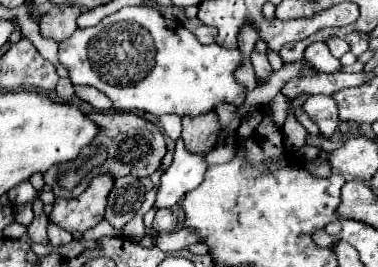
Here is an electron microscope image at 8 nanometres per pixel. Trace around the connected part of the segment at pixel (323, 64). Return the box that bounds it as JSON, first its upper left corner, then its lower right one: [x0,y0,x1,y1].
[305,41,341,73]

